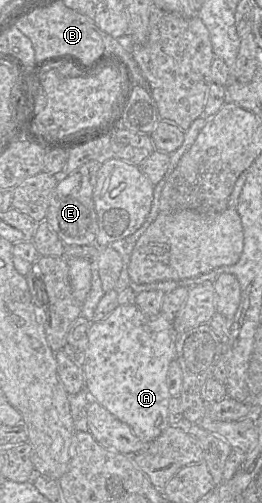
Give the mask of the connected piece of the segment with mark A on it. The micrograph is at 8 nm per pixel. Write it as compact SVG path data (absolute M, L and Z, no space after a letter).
M118 305L105 319L92 322L84 364L85 389L92 401L99 403L112 415L127 424L144 442L151 443L171 426L168 405L171 399L167 385L170 363L175 360L176 331L173 321L162 314L148 315L136 305Z

